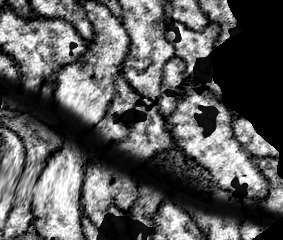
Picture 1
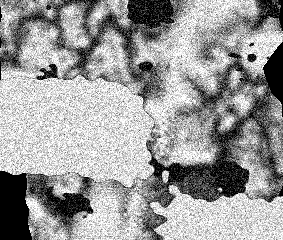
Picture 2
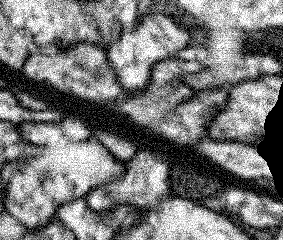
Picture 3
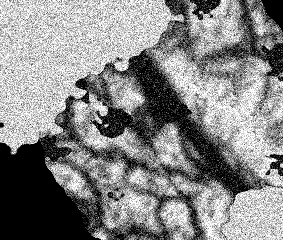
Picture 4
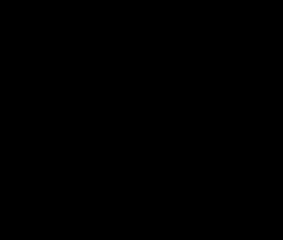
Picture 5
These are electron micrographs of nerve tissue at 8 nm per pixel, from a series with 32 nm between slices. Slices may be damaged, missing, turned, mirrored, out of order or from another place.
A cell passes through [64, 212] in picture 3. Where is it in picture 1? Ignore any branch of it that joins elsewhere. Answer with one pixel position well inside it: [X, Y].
[194, 48]

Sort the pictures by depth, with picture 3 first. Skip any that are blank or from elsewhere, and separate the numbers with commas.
3, 2, 1, 4

